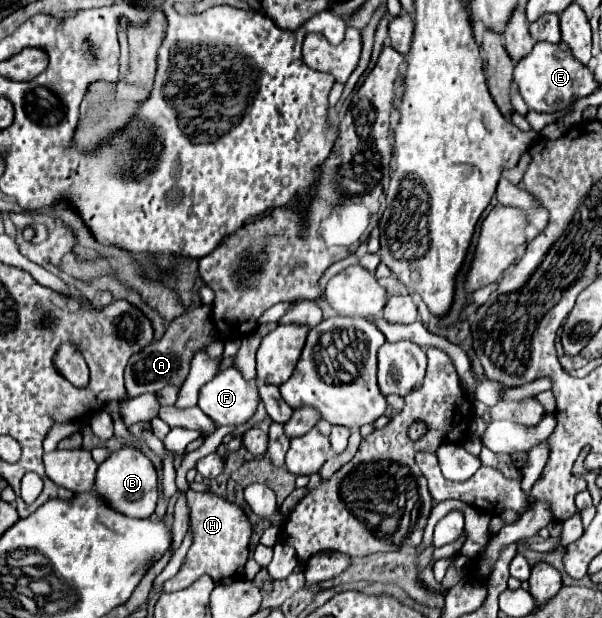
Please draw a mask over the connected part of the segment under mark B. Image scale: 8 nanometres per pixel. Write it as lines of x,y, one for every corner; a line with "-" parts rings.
124,446
120,450
114,450
96,472
94,482
94,494
102,498
108,506
112,506
116,512
122,512
130,518
148,518
158,502
158,476
152,466
152,462
138,452
136,448

